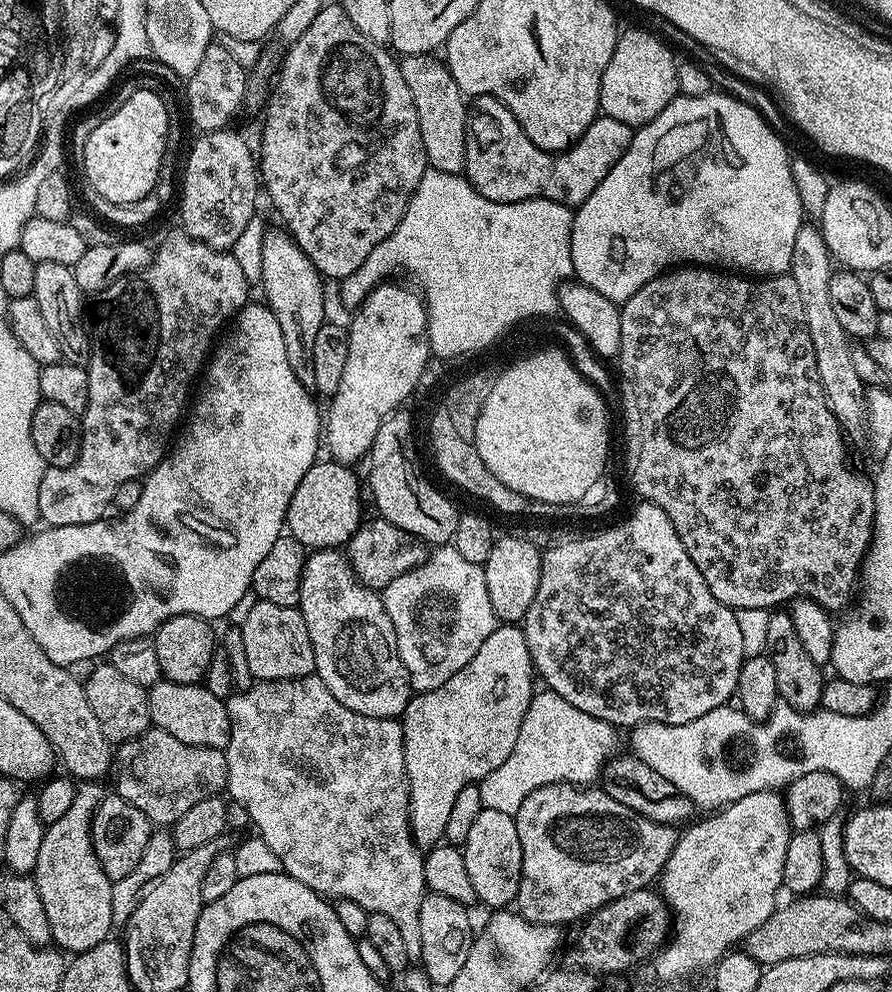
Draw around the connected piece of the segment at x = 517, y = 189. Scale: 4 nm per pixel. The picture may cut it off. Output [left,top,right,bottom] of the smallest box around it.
[462,96,634,210]

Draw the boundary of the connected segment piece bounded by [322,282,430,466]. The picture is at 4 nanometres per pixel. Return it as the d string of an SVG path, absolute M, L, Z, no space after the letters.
M385 282L377 284L372 293L355 309L356 317L347 325L350 354L346 354L346 370L342 382L332 397L332 404L326 408L326 419L322 424L322 440L327 455L342 464L355 465L355 460L363 461L372 451L372 443L387 416L401 407L400 404L420 384L424 367L430 361L428 346L428 310L424 307L424 297L415 287L403 288L400 284Z

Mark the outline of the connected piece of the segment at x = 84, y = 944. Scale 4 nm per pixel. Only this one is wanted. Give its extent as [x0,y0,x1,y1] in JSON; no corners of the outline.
[34,780,114,954]

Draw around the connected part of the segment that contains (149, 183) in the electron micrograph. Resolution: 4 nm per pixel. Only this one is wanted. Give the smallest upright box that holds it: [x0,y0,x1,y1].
[84,88,168,204]

